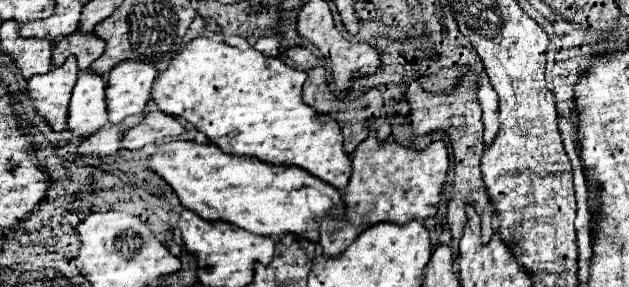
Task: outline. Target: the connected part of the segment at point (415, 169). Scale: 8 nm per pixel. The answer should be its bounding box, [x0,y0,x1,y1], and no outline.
[320,137,448,255]

